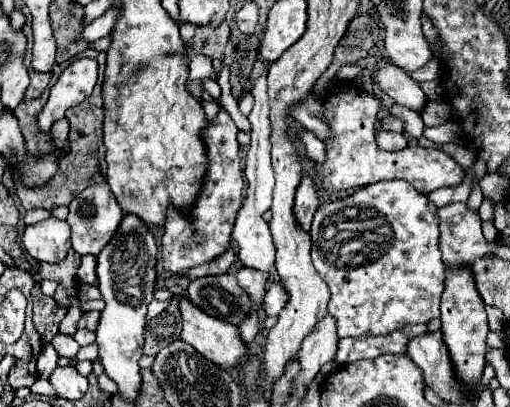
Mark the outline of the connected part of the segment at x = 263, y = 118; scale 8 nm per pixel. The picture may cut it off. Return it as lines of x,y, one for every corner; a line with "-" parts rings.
257,60
253,66
253,72
249,76
251,82
251,94
255,98
255,106
249,114
251,122
251,148
247,152
247,162
245,162
245,178
247,178
247,194
245,202
237,214
237,222
233,228
233,240
237,242
239,250
237,256
241,258
243,266
251,266
263,272
271,272
275,266
275,246
273,238
269,232
267,222
263,220
263,212
271,208
271,198
273,198
273,186
275,186
275,176
273,176
273,166
271,166
271,122
269,122
269,110
271,110
271,100
267,94
267,74
269,74
269,64
263,60

